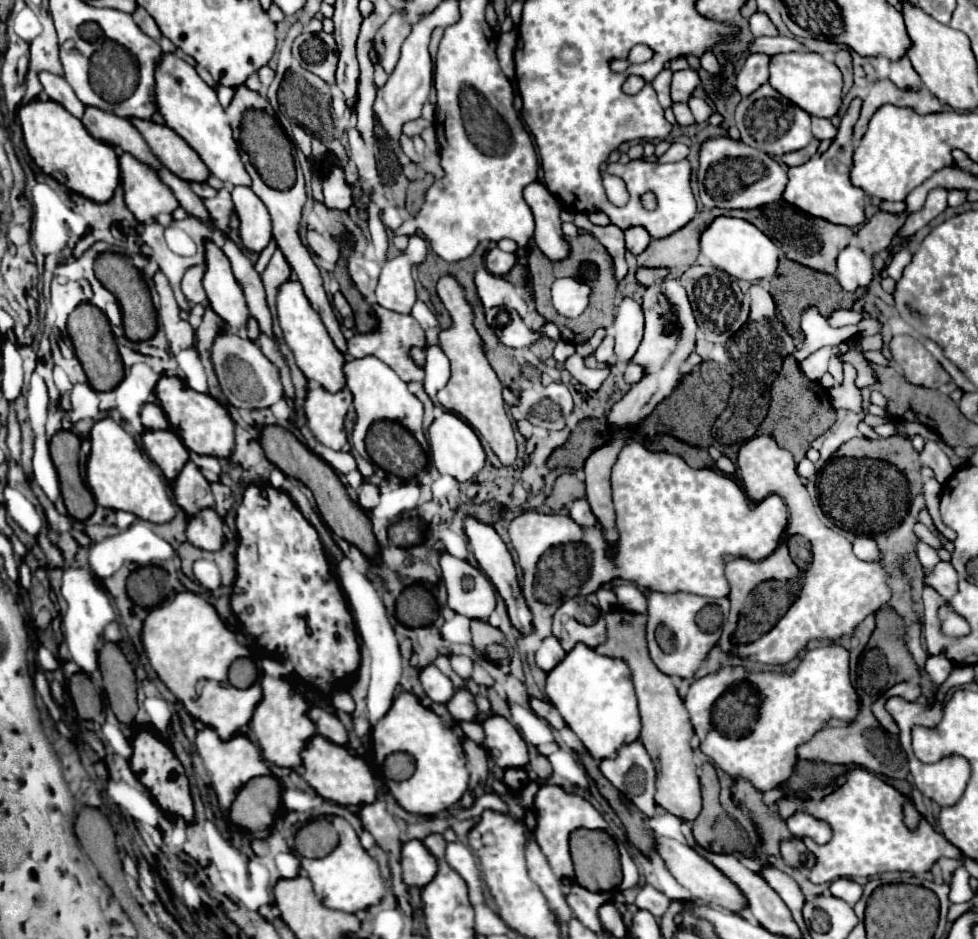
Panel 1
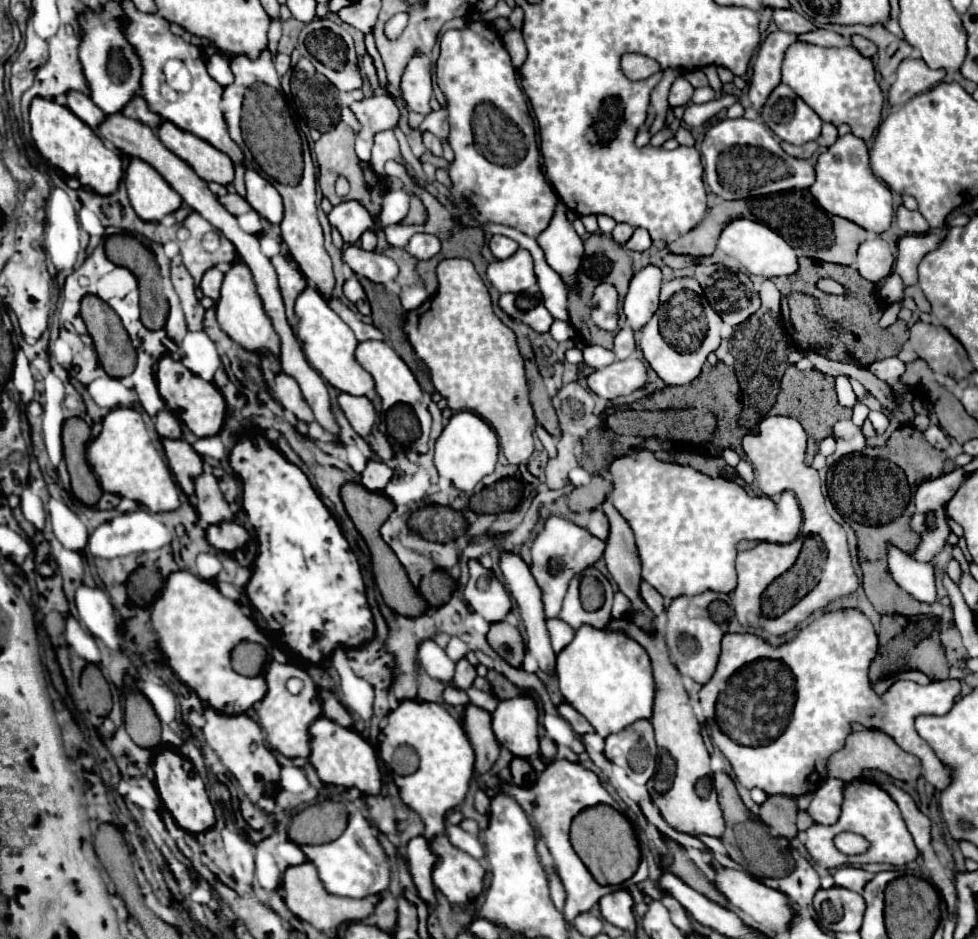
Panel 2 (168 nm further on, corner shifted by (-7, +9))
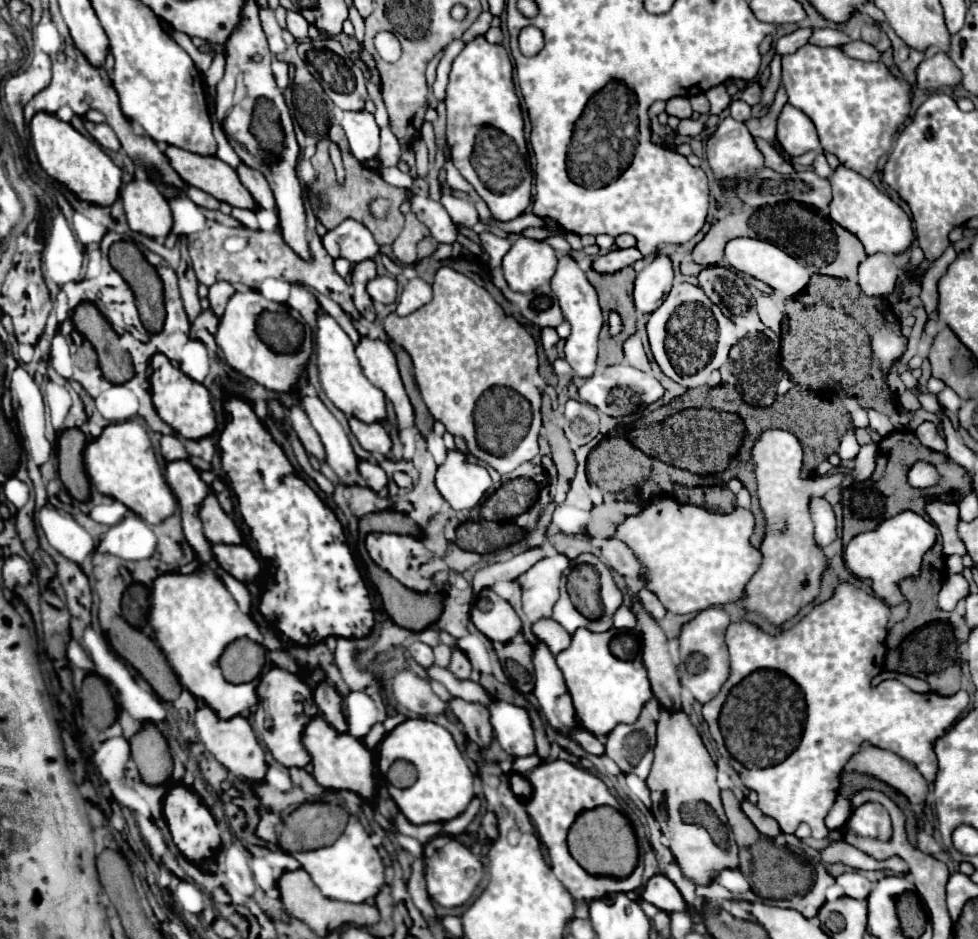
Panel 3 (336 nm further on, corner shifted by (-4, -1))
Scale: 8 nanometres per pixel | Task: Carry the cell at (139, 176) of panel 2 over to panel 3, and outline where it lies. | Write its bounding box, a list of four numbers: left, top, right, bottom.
[122,180,172,240]

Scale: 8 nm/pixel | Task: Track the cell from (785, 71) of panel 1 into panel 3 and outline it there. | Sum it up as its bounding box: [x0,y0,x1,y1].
[782,44,914,178]

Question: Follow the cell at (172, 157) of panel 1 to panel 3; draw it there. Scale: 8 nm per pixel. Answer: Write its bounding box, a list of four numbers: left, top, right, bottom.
[166,146,260,210]

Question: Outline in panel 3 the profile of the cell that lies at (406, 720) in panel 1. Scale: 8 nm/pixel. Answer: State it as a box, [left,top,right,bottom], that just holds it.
[378,718,474,824]

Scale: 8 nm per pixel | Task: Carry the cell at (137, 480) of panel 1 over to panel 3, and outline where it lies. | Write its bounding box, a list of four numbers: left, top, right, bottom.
[84,420,176,524]

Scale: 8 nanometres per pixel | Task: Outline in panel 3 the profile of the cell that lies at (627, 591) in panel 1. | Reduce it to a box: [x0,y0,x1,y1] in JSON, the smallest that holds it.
[638,588,666,620]

